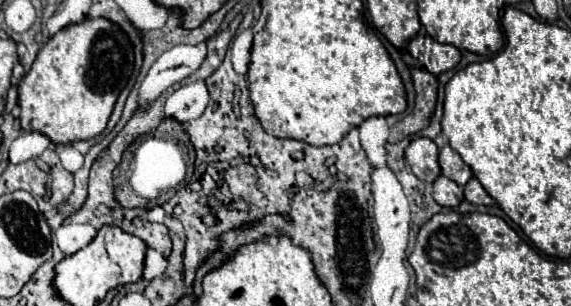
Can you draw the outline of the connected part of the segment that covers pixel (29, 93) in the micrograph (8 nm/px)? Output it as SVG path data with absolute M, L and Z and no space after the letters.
M82 20L78 24L70 24L54 34L38 52L30 72L22 78L18 86L18 104L20 104L20 124L26 132L42 132L54 144L68 144L76 140L90 140L104 132L112 108L116 104L118 94L126 86L134 70L134 46L126 32L118 28L118 24L110 24L110 20Z

